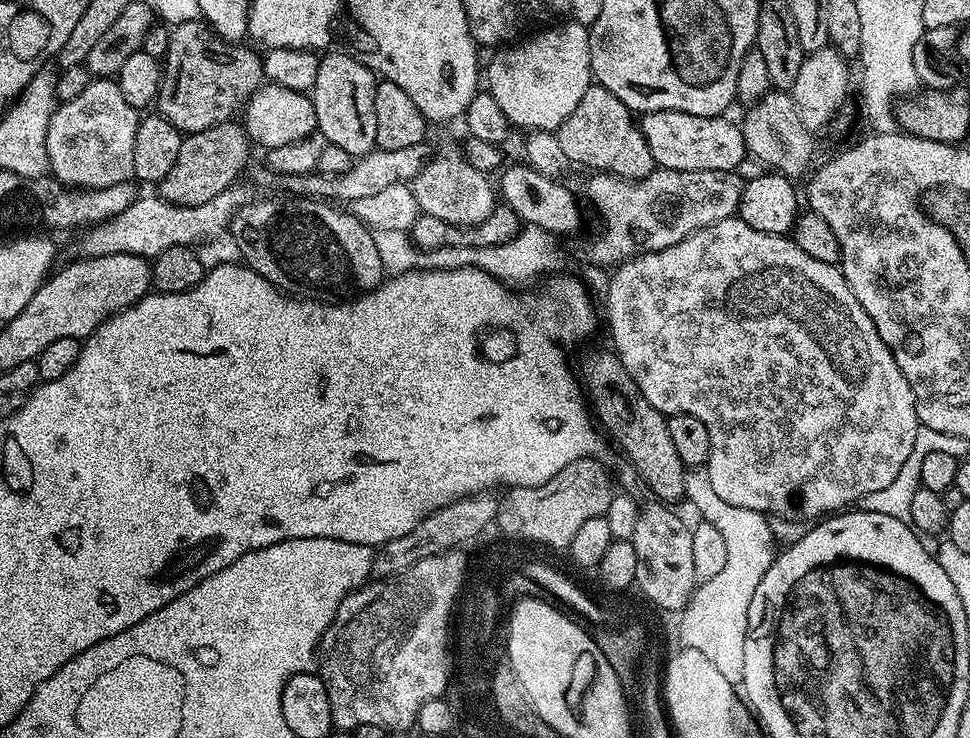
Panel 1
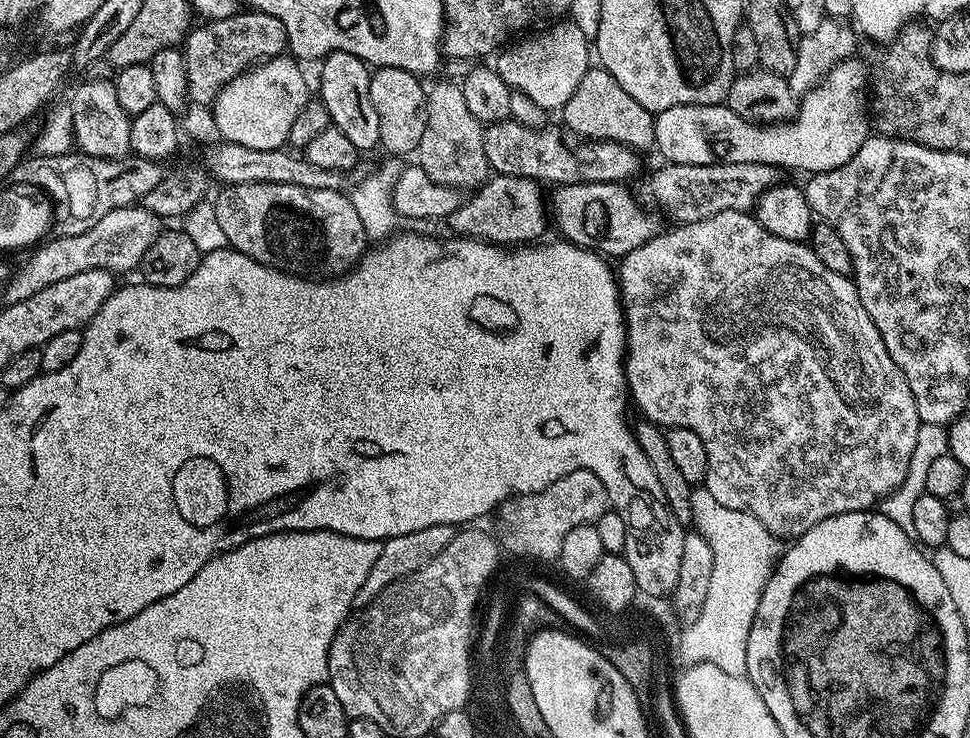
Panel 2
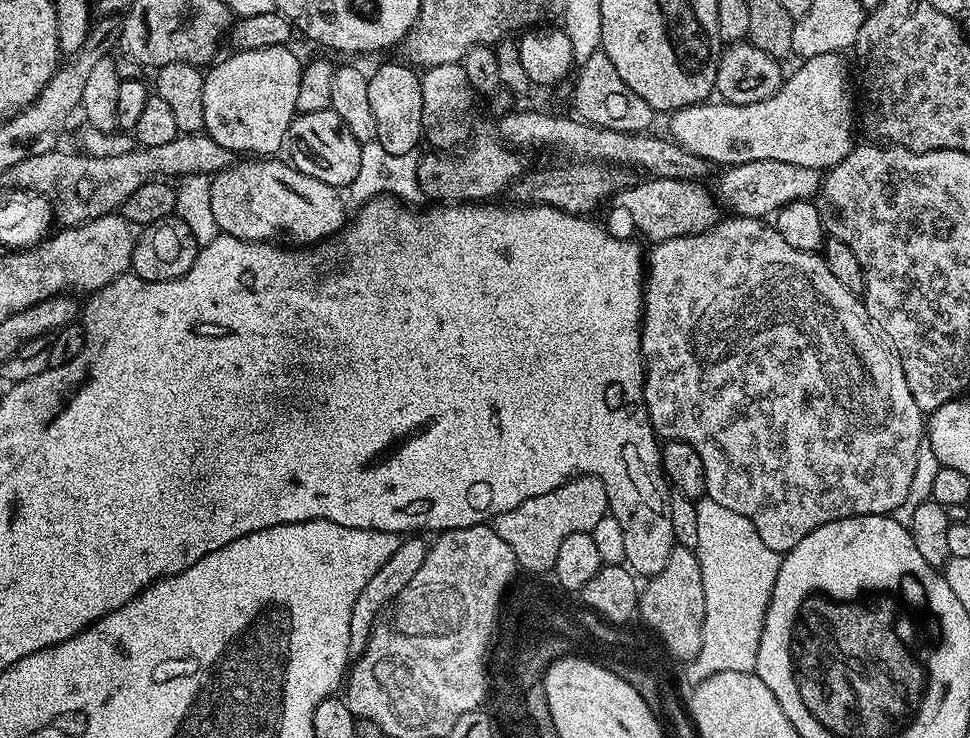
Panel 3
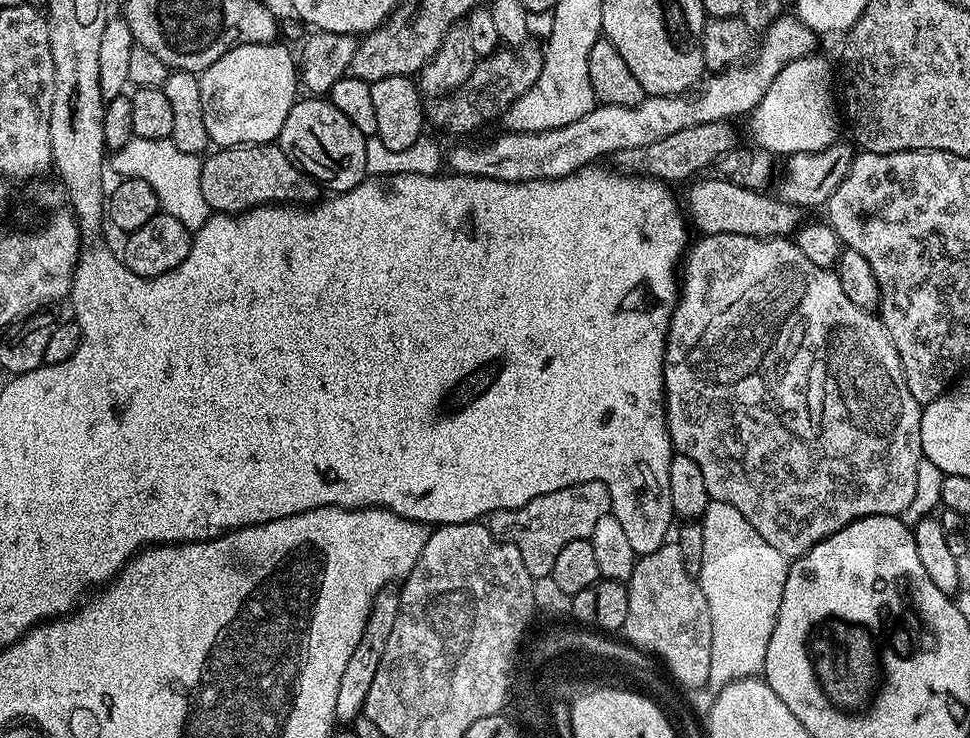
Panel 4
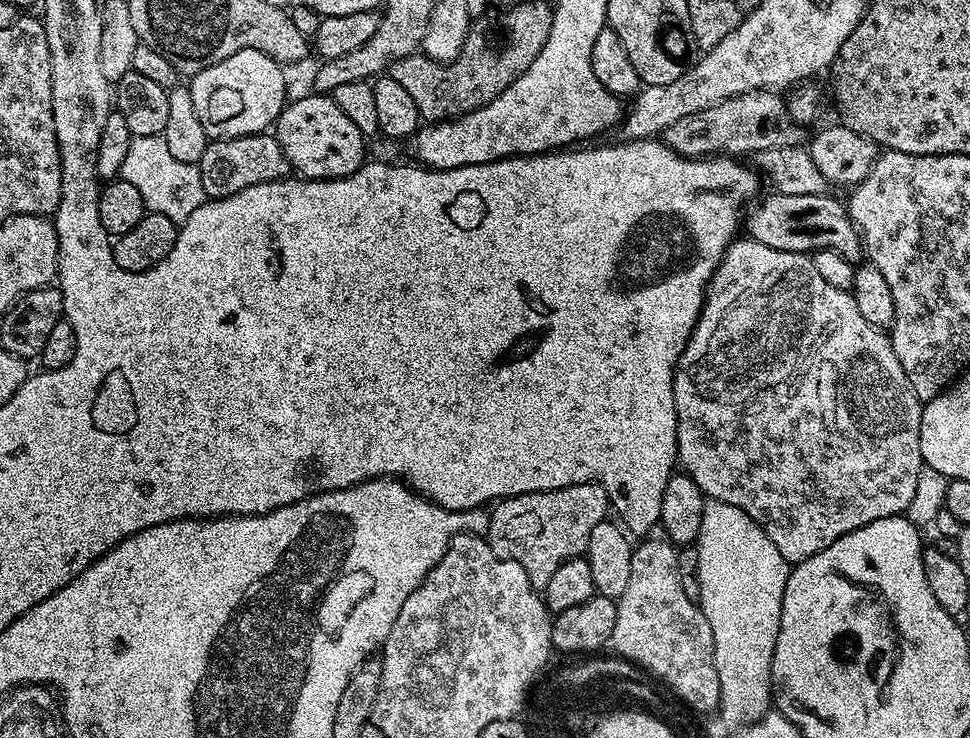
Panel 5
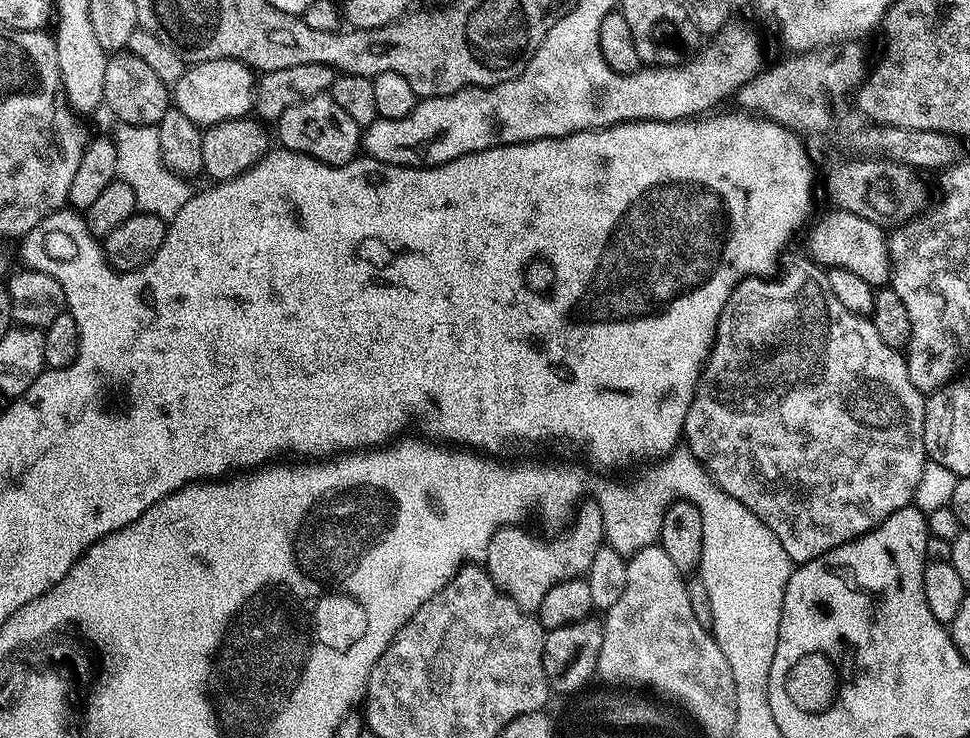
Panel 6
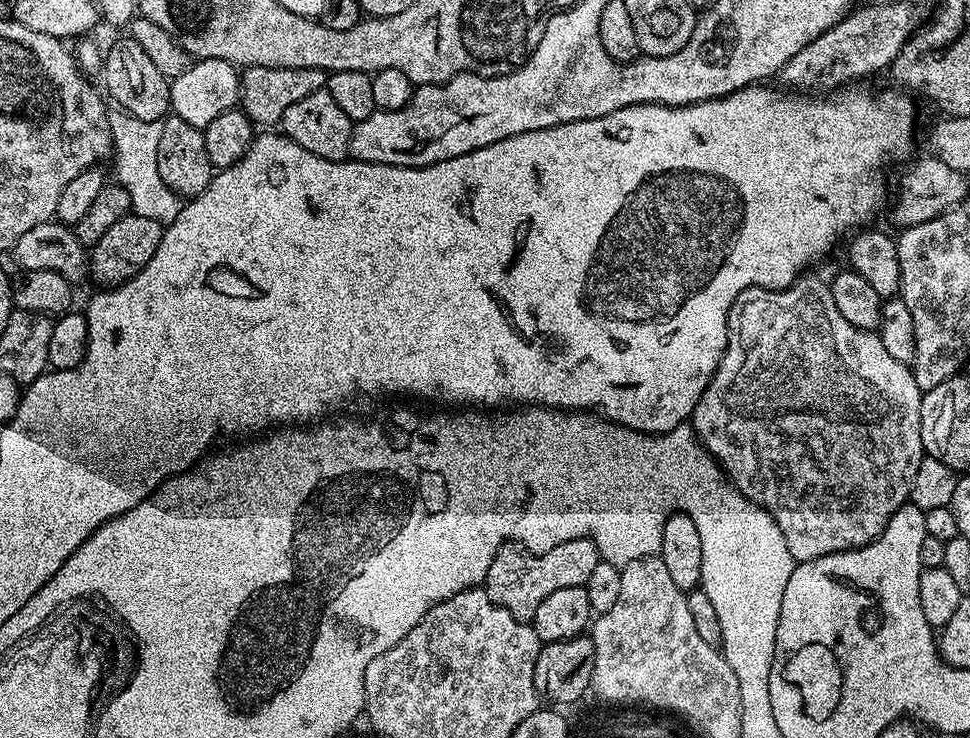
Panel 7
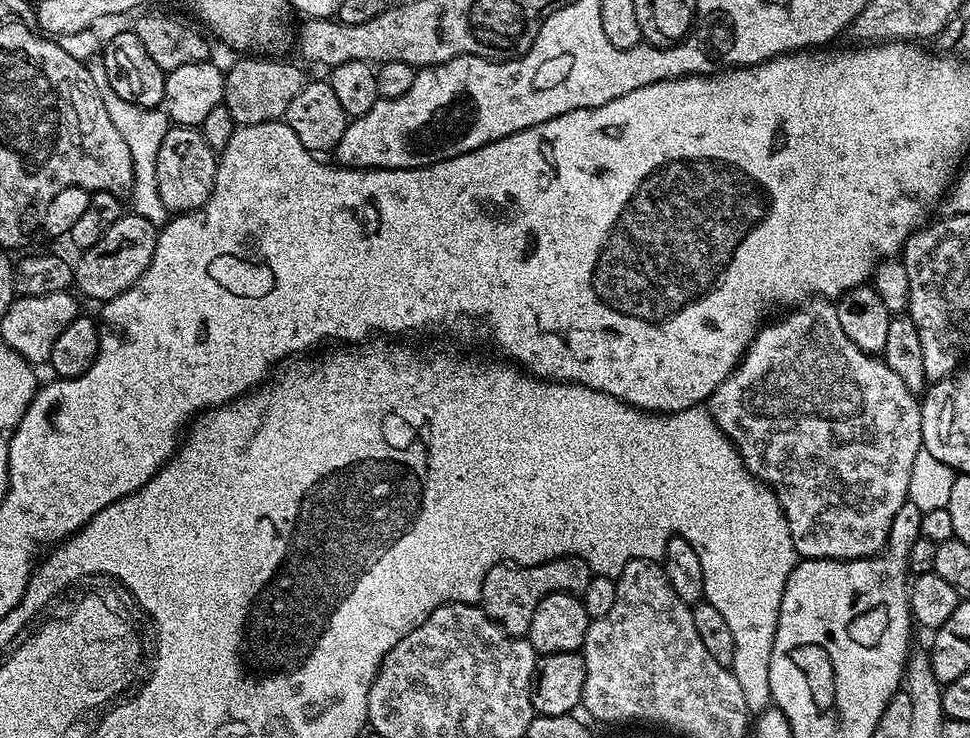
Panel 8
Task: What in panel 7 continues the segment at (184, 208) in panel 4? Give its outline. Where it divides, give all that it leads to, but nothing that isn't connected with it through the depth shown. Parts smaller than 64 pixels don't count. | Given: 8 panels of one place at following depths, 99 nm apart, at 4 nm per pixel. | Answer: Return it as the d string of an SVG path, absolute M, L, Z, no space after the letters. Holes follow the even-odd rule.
M123 110L109 111L108 121L110 122L110 134L112 135L114 161L116 160L115 179L124 187L126 194L130 194L132 212L142 218L154 218L154 222L158 222L161 226L173 224L180 213L182 200L166 186L166 182L162 182L162 174L158 174L158 141L161 140L164 133L163 123L158 120L134 118Z

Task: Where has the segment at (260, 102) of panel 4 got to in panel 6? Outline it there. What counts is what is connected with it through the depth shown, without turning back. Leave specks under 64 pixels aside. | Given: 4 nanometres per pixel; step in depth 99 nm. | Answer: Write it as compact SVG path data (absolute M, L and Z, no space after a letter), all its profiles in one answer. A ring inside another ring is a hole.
M215 60L193 64L174 85L174 107L182 110L182 114L186 114L190 122L201 126L217 124L223 120L242 120L253 111L257 85L253 69L241 60Z

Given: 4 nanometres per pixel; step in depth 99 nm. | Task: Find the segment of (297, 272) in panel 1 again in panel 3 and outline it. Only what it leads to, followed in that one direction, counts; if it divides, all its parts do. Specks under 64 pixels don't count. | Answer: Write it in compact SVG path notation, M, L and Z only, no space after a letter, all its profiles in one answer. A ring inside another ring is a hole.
M240 158L211 177L210 207L221 233L239 240L315 246L345 227L341 189L302 174L287 159Z

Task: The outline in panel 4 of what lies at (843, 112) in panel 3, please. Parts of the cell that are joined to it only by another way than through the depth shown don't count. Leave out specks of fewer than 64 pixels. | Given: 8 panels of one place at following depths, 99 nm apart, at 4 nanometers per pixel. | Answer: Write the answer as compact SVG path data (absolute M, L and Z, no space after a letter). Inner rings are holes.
M820 54L803 56L790 62L770 82L762 102L750 114L747 121L748 128L752 131L751 143L757 148L765 148L767 152L780 158L792 156L795 152L817 152L826 150L826 146L837 143L836 112L838 116L838 100L832 97L832 68L820 57Z

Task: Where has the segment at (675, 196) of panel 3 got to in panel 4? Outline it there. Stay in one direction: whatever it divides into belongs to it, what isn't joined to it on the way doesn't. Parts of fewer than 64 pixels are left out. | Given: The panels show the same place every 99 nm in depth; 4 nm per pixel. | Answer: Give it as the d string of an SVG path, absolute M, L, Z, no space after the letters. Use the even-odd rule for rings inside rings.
M710 176L704 180L697 179L693 181L688 187L686 198L684 197L684 208L691 222L691 225L701 235L714 234L746 234L748 237L758 237L760 239L784 238L793 235L803 223L804 212L803 209L795 207L784 200L777 198L775 195L766 196L767 193L759 192L757 189L744 188L738 186L736 183L731 183L728 180L723 180L717 176Z

